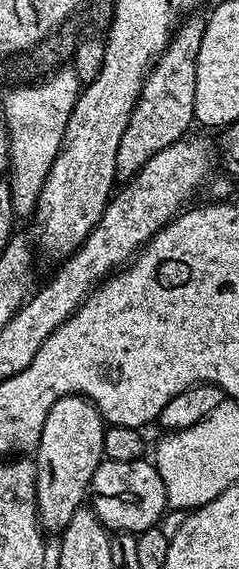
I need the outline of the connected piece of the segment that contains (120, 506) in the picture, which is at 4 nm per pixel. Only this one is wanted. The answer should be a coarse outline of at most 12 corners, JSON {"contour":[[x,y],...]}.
{"contour":[[144,457],[102,461],[89,485],[106,530],[138,535],[167,510]]}

